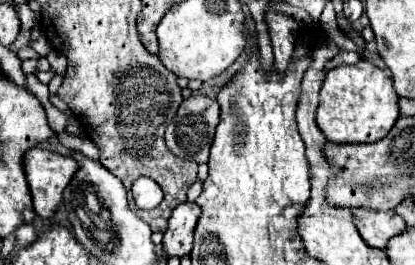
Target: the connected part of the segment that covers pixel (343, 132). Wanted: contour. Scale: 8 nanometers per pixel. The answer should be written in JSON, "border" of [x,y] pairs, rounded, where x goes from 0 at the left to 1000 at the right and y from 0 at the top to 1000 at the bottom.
{"border":[[[867,223],[853,245],[819,245],[786,275],[761,457],[790,532],[901,540],[945,487],[959,434],[959,358],[945,328],[945,298],[901,238]]]}

